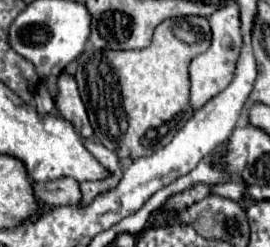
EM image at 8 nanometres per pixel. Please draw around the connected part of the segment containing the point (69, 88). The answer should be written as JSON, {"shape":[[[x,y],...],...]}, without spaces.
{"shape":[[[60,73],[58,89],[60,89],[60,93],[58,93],[56,105],[58,105],[58,111],[62,113],[62,117],[68,119],[82,137],[86,137],[86,139],[92,137],[92,125],[88,121],[84,103],[78,95],[78,87],[76,87],[74,77],[68,77],[66,73]]]}

